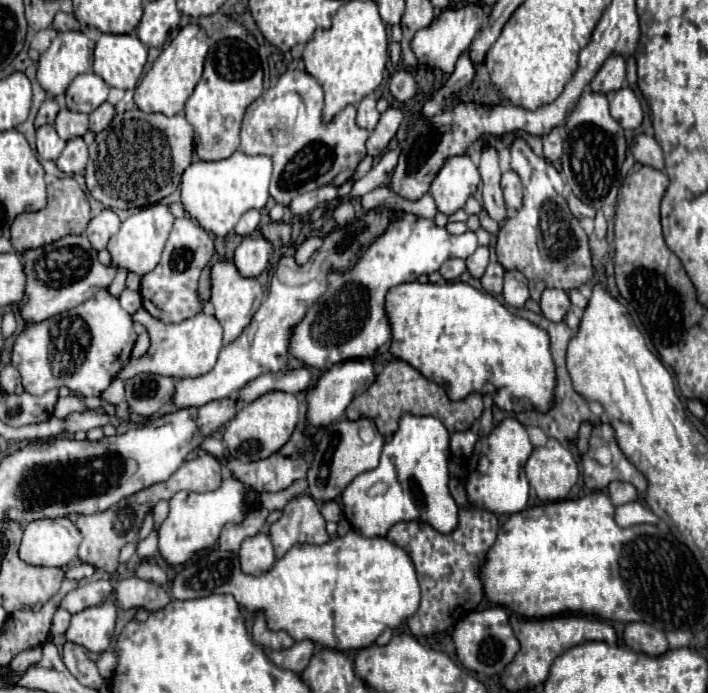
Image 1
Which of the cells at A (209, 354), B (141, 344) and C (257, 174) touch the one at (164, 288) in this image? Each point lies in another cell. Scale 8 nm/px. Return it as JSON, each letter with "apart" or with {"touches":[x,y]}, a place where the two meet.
{"A":{"touches":[171,323]},"B":"apart","C":{"touches":[200,225]}}

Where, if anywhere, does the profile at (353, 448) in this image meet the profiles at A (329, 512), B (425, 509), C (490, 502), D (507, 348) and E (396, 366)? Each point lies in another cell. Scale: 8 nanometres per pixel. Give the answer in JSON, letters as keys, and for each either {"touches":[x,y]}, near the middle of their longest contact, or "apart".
{"A":{"touches":[329,501]},"B":{"touches":[364,471]},"C":"apart","D":"apart","E":{"touches":[372,420]}}

